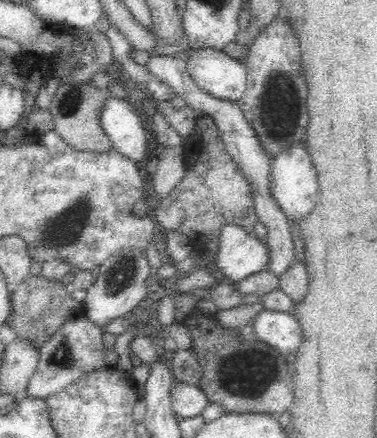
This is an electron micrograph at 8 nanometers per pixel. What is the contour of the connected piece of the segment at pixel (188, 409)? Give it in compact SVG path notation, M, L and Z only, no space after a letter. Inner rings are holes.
M176 381L172 391L172 406L178 419L197 417L208 406L209 400L200 387Z

